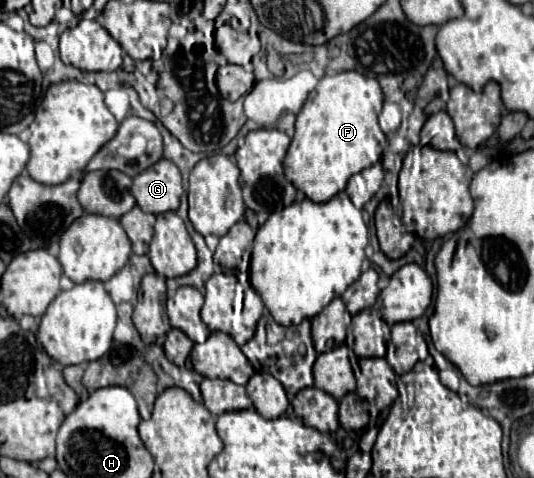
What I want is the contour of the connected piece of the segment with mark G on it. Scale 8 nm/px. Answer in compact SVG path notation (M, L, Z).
M161 158L151 168L143 170L133 178L131 194L137 206L149 214L163 214L179 208L179 198L183 194L183 182L179 168L171 160Z

